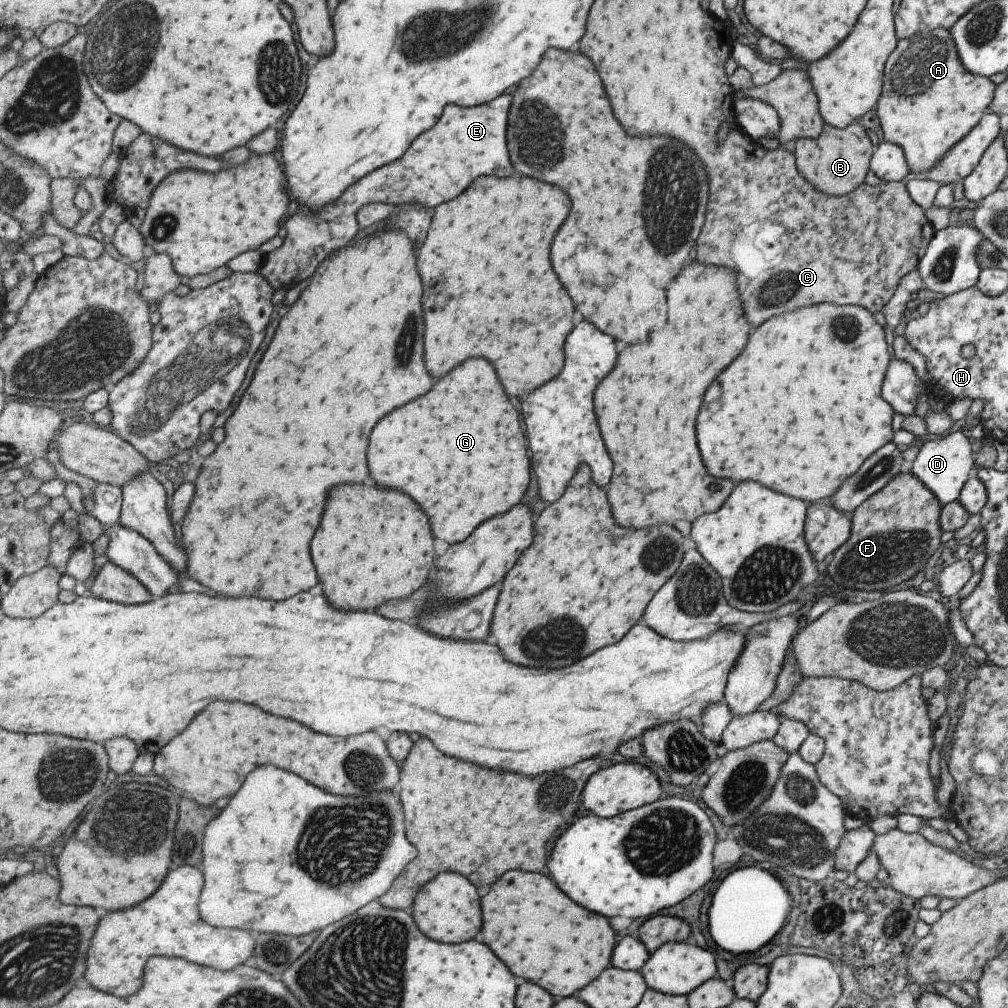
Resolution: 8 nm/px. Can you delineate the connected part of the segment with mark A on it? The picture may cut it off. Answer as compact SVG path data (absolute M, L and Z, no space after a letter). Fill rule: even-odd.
M934 28L925 34L915 33L912 37L896 39L895 48L885 59L882 87L875 106L882 137L901 148L910 168L910 177L917 177L936 165L936 162L940 161L940 156L980 121L987 112L986 106L991 102L994 90L995 85L989 78L965 70L947 29Z

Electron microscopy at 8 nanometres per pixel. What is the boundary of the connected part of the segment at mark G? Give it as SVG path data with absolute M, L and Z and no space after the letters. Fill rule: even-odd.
M485 358L465 362L429 394L389 414L373 430L369 464L373 480L411 494L429 514L437 538L449 544L462 543L485 520L511 510L531 484L531 460L519 412Z

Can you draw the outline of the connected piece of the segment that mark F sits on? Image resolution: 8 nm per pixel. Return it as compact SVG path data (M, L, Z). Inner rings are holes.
M907 471L896 474L882 489L849 514L850 533L831 553L826 571L843 588L889 591L915 574L915 562L925 562L939 546L941 504L931 491Z

